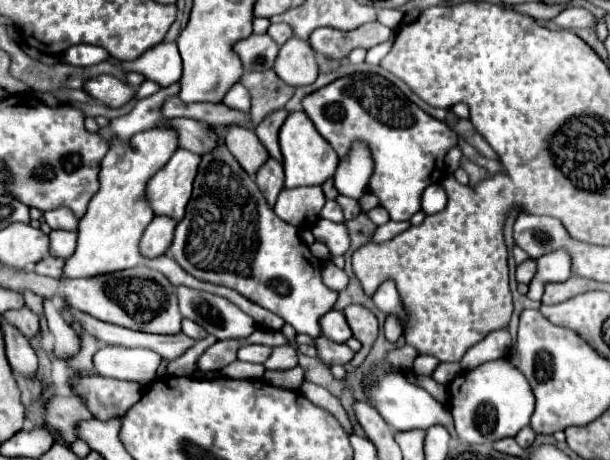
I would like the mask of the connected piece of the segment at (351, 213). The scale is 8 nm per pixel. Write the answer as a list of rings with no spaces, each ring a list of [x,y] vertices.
[[[340,195],[336,201],[342,205],[342,209],[344,209],[344,217],[346,217],[346,219],[354,219],[354,217],[358,217],[358,215],[362,213],[360,203],[354,201],[354,199],[348,199],[348,197],[342,197],[342,195]]]

